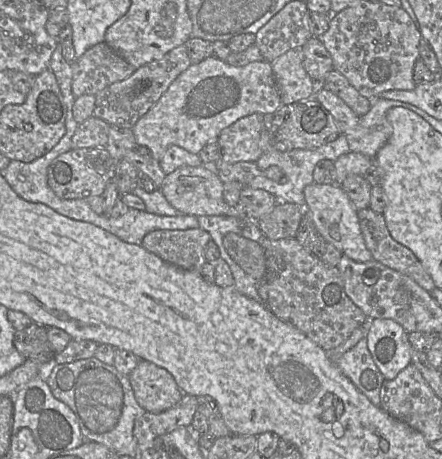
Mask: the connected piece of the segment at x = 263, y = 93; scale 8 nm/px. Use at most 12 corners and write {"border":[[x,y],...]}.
{"border":[[212,55],[182,72],[132,131],[160,162],[281,105],[270,62]]}

